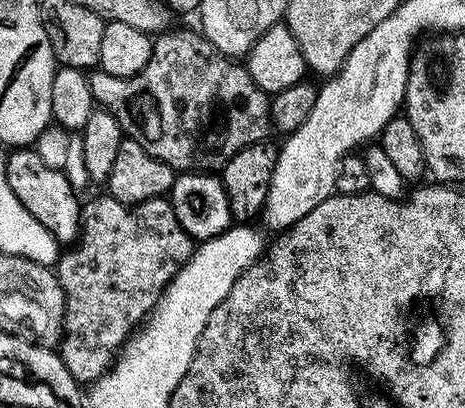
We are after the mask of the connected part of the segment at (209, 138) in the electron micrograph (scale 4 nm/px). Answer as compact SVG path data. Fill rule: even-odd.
M172 30L159 33L152 45L150 62L137 76L111 76L96 70L90 79L93 101L117 119L123 135L180 174L189 170L215 173L239 148L256 143L257 133L252 132L260 128L260 108L267 109L270 103L269 93L256 86L243 63L217 52L196 30L181 36L175 36Z

